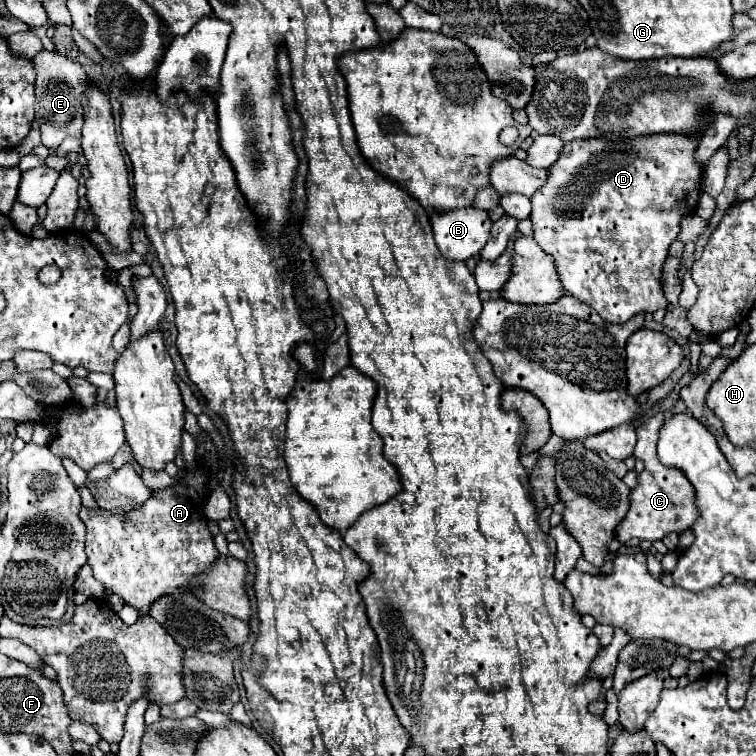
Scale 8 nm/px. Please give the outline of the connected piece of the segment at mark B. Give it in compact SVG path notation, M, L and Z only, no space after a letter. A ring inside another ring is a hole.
M475 206L443 210L443 214L431 210L429 222L441 254L447 260L457 262L479 256L479 250L487 244L491 232L491 220L487 212Z

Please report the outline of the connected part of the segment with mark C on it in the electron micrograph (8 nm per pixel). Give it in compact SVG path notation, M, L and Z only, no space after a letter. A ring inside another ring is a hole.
M657 412L655 416L641 422L637 428L637 446L635 446L635 458L645 460L645 470L637 478L637 486L629 494L629 510L625 518L615 528L615 538L621 544L627 544L629 540L663 540L669 532L685 532L691 528L691 524L699 518L699 510L695 508L695 490L687 482L685 474L677 468L667 468L659 462L657 456L657 442L659 428L665 422L665 412Z

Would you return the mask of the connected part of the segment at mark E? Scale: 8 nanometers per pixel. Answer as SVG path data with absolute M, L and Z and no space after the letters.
M41 50L35 58L35 118L41 124L41 140L47 148L57 148L67 136L81 138L81 126L83 126L83 86L89 82L87 74L81 64L49 50Z

